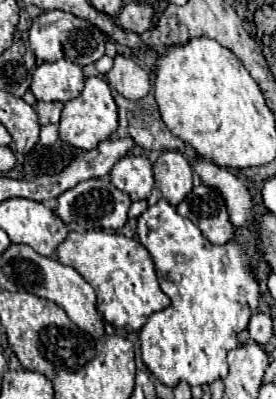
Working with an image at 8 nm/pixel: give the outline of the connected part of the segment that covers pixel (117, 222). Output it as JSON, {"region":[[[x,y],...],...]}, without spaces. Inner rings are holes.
{"region":[[[91,178],[85,182],[79,182],[75,188],[63,192],[57,202],[55,214],[69,226],[77,228],[109,228],[119,230],[127,222],[127,212],[131,206],[131,198],[127,192],[119,192],[109,178]]]}

